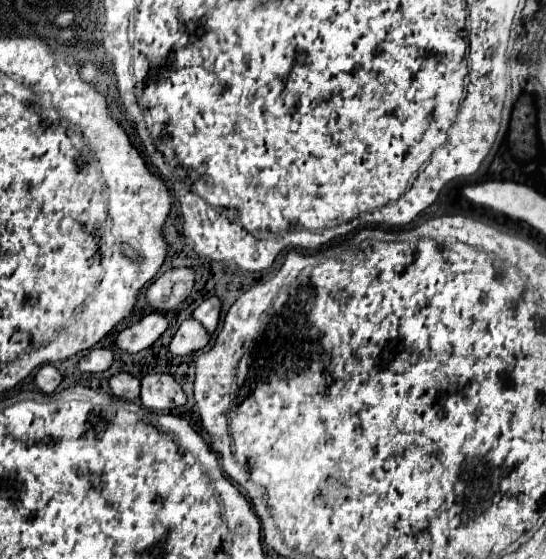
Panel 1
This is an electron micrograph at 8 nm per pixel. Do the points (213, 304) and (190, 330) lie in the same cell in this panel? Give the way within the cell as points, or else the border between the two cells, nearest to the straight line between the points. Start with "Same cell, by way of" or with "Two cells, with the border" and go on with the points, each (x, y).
Two cells, with the border (192, 318), (195, 318), (199, 323), (202, 323), (203, 327), (205, 327), (205, 329), (207, 329), (207, 331), (210, 334), (214, 335)

